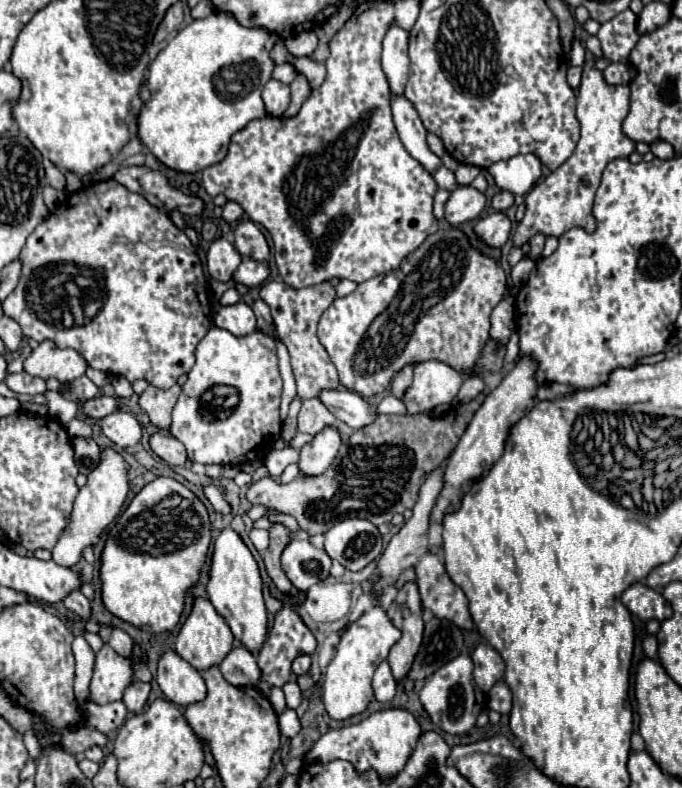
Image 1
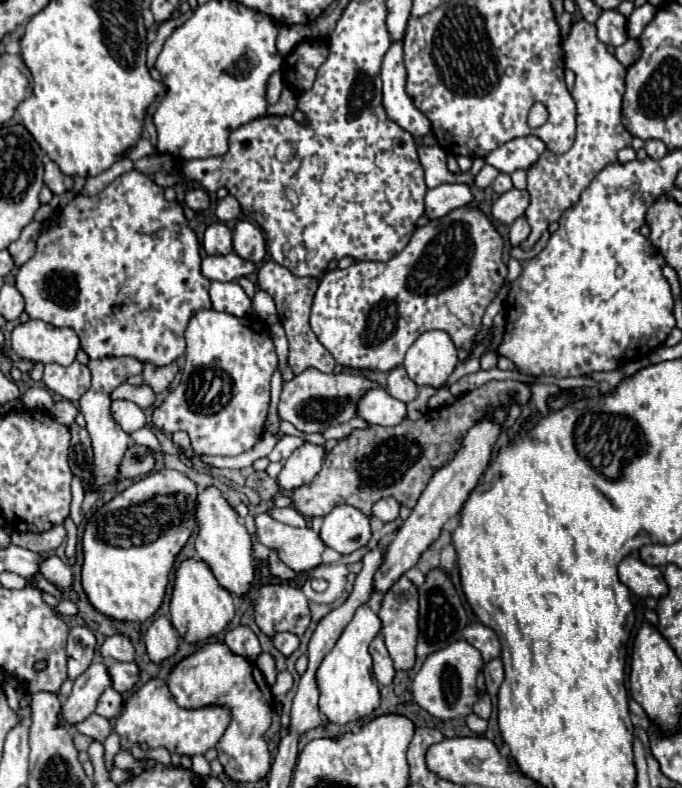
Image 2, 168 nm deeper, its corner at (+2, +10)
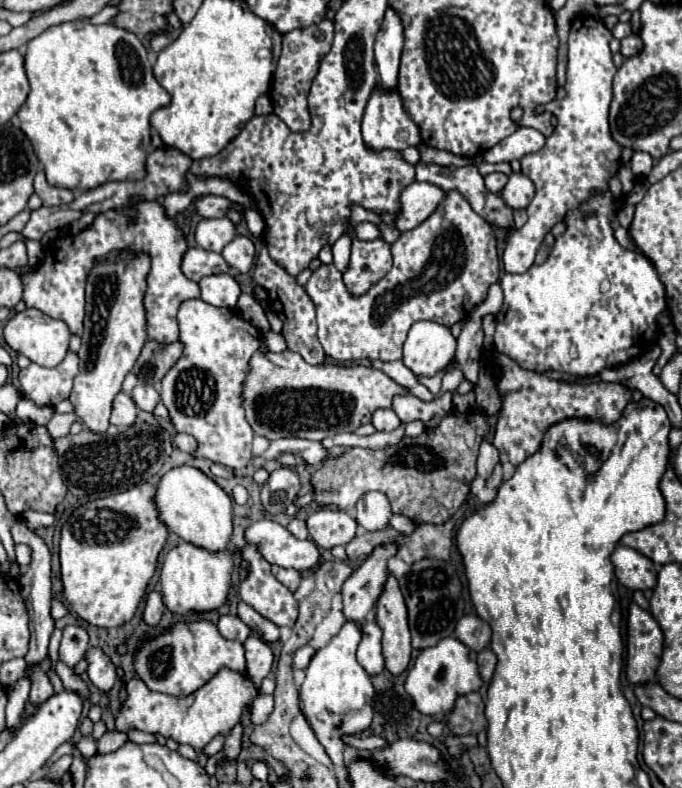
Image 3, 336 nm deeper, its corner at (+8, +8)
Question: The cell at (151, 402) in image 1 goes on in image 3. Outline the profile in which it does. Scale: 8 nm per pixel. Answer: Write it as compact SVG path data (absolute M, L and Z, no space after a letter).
M147 341L133 367L133 373L139 377L139 381L147 385L159 385L169 367L173 367L173 363L181 359L181 351L183 345L179 341L171 345L159 345L155 341Z

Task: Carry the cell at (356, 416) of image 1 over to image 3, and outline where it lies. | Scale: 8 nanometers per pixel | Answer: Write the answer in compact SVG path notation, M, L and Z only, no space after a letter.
M377 409L373 415L371 415L371 423L377 431L393 431L399 427L399 419L395 415L393 409Z

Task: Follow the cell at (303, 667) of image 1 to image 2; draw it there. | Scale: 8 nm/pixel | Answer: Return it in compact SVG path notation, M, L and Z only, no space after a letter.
M275 633L273 635L273 645L285 655L289 657L297 647L299 647L299 637L293 633Z

